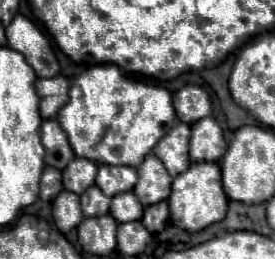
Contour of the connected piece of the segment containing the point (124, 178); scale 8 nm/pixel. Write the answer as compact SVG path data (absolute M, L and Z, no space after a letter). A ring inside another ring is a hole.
M99 165L99 173L97 173L97 187L107 195L119 195L123 191L131 191L131 187L135 187L135 169L133 167L113 167L113 165Z

